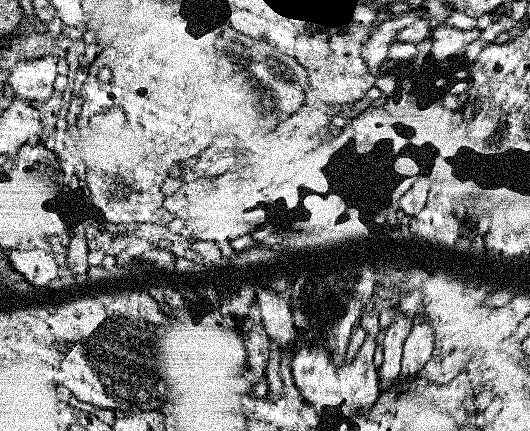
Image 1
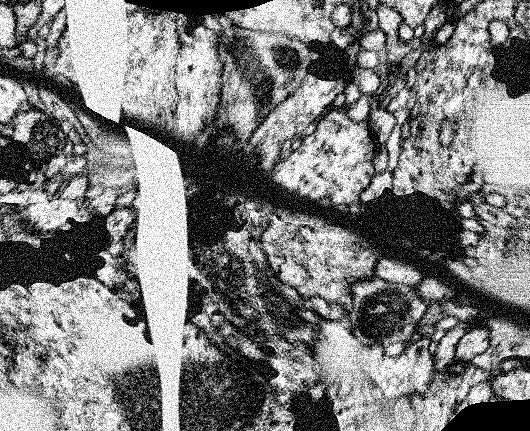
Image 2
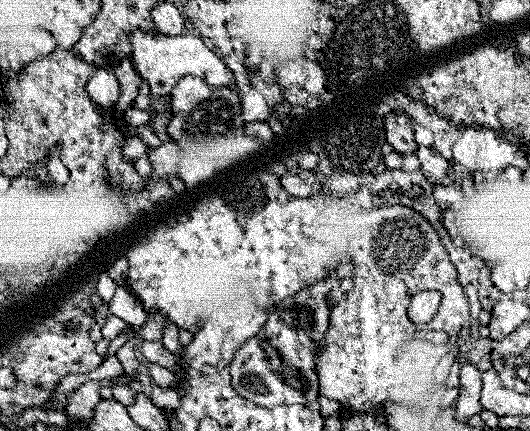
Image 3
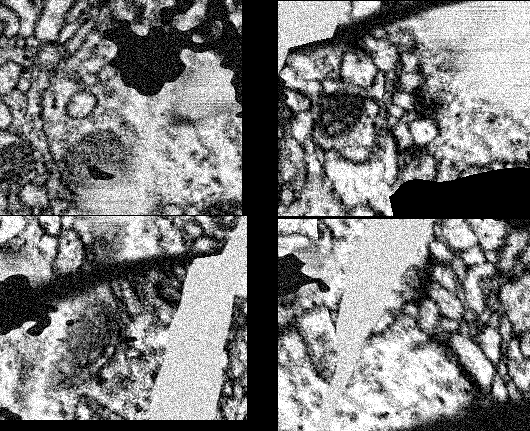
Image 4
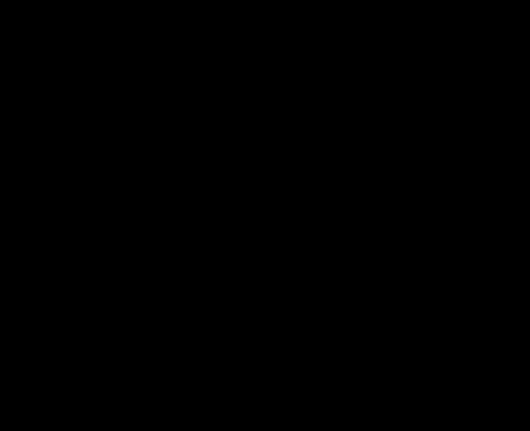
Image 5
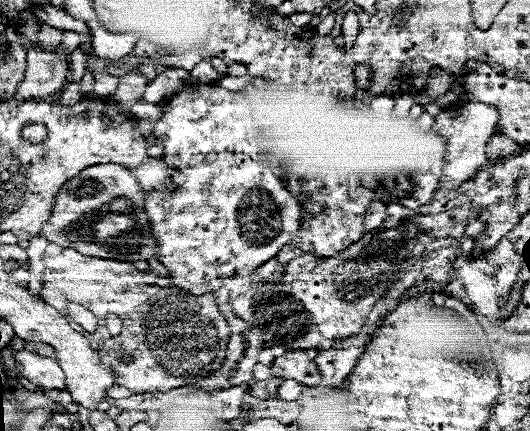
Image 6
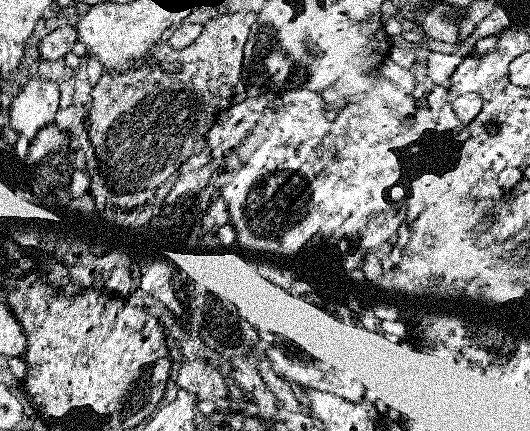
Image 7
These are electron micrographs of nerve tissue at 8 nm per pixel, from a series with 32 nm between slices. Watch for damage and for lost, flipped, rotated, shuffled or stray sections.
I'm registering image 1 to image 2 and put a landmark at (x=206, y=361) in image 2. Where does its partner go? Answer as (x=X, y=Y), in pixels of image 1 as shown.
(x=157, y=323)

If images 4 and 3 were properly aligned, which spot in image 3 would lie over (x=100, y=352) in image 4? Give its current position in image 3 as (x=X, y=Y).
(x=339, y=45)

